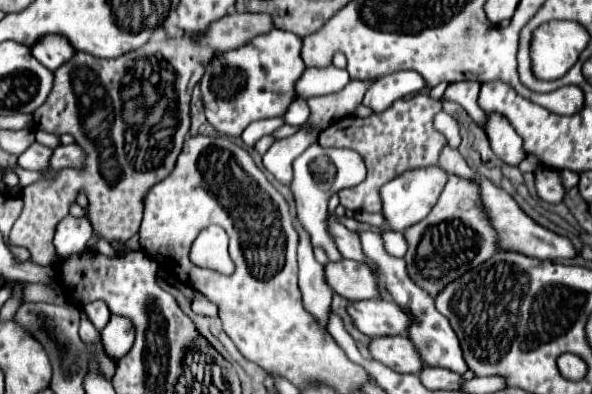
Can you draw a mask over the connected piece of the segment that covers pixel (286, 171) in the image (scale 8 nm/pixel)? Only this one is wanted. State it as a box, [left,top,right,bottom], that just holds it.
[262,126,320,186]

